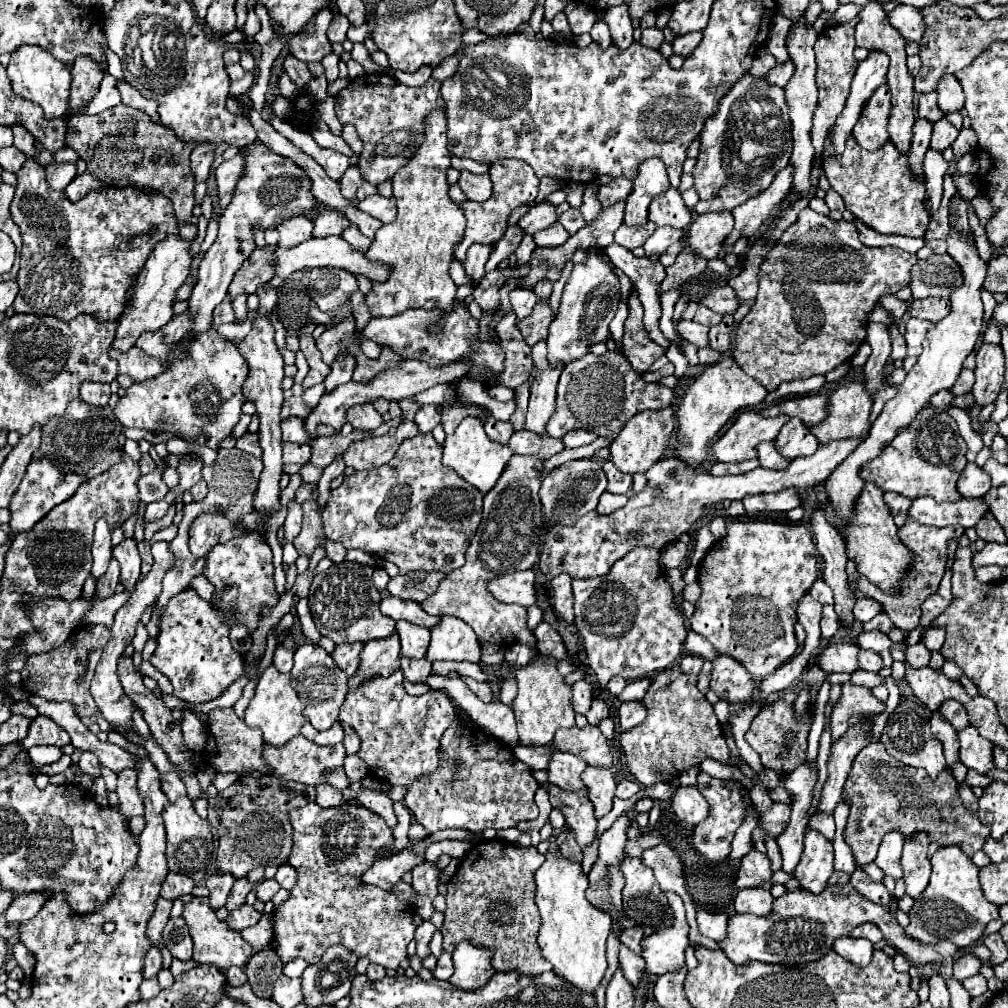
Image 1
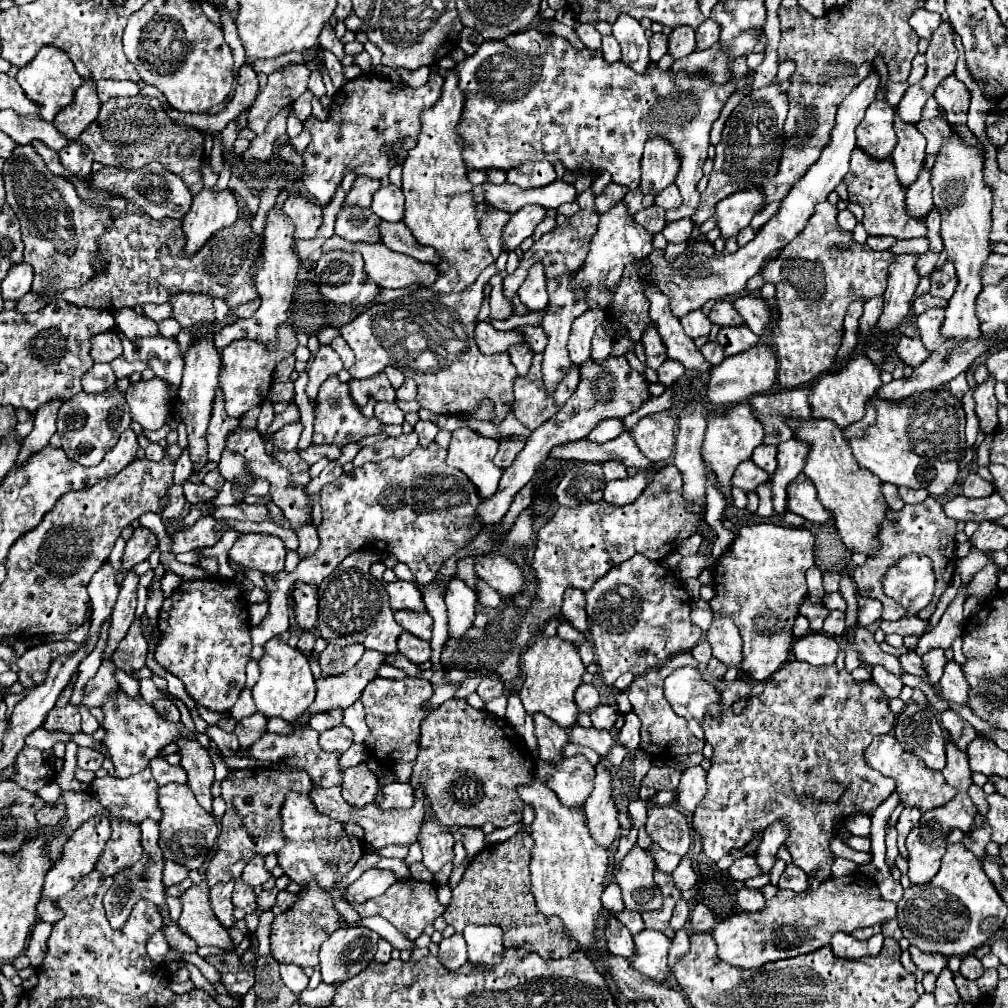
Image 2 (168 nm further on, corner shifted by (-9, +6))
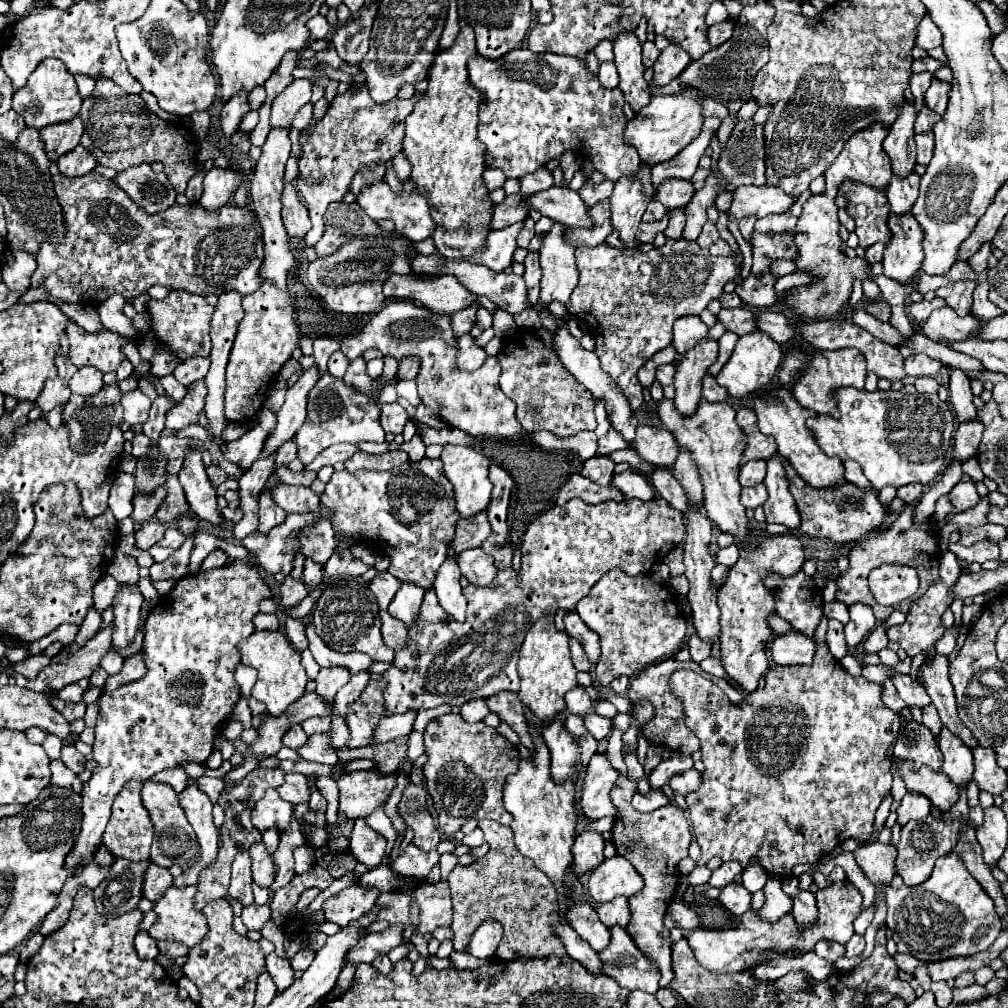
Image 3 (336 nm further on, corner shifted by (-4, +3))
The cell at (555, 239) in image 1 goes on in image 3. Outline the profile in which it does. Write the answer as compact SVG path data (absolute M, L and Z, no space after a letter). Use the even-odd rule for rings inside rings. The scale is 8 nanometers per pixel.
M528 216L528 218L524 220L524 224L522 224L522 230L520 230L520 234L518 234L518 240L516 240L520 248L526 248L526 246L528 246L528 242L532 240L532 236L534 236L532 228L534 228L534 220Z

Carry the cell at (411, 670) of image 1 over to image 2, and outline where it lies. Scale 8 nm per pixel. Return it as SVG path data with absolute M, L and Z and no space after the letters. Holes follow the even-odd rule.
M407 631L401 633L401 639L397 641L399 645L399 651L413 663L421 665L425 661L431 659L431 647L429 647L429 641L423 641L423 639L417 639L415 635L409 635Z

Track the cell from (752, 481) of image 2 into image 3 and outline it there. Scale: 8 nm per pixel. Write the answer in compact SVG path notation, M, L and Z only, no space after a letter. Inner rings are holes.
M760 484L760 486L754 486L754 488L748 488L748 490L742 490L742 498L740 502L746 506L746 508L758 508L766 502L768 498L768 492L766 492L766 486Z

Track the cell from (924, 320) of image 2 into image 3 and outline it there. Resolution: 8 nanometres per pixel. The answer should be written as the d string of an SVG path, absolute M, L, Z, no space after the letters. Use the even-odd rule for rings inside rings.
M944 306L940 310L934 310L922 328L928 338L956 342L956 340L966 340L972 332L978 332L982 328L980 324L982 322L972 314L962 318L950 306Z

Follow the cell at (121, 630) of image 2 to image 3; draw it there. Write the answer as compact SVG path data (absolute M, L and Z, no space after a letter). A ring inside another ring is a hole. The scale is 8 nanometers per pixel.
M112 626L104 628L80 650L72 652L66 662L50 664L44 670L40 670L36 680L28 680L26 688L40 694L56 692L72 682L78 682L80 678L90 678L90 674L100 666L100 658L108 652L110 644L112 644Z

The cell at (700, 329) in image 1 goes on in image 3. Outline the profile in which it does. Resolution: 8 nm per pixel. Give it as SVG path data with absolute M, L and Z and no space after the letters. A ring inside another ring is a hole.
M684 316L676 320L672 346L678 354L686 354L696 342L700 342L708 334L708 326L698 316Z

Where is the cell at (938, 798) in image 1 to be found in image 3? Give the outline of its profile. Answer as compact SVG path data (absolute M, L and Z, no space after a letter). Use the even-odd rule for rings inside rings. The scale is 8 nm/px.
M892 758L892 762L898 764L898 772L904 778L906 788L926 794L936 808L948 812L958 802L960 788L952 786L952 782L948 782L948 776L944 772L934 772L928 770L926 766L922 766L920 772L912 772L908 762L900 764L896 758Z

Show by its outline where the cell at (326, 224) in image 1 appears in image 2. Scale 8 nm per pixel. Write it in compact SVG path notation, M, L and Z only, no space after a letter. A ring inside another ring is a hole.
M359 175L351 187L351 191L347 193L347 199L343 203L343 207L361 207L361 209L369 209L371 205L371 195L381 187L379 181L367 177L367 175Z

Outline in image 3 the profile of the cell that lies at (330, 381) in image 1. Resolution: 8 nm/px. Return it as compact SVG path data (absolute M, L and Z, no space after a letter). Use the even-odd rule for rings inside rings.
M390 302L364 326L360 334L340 342L340 350L348 356L348 360L362 356L368 348L378 348L384 356L392 354L396 358L410 354L420 356L422 366L416 384L422 404L436 410L436 414L444 417L450 426L460 428L474 438L514 438L522 432L522 426L514 414L516 404L498 386L500 366L496 356L488 356L484 366L474 372L454 370L452 362L456 360L456 338L450 328L450 316L430 312L428 308L418 308L412 302Z

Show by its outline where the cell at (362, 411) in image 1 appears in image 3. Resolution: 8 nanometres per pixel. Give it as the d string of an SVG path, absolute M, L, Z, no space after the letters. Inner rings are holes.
M384 404L382 406L382 428L392 434L402 434L408 422L408 414L400 404Z

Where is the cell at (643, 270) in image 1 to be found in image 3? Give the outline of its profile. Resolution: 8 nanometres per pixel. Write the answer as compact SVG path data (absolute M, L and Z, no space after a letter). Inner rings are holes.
M706 374L702 378L702 398L706 398L708 402L726 402L728 400L728 392L726 388L722 388L714 376Z

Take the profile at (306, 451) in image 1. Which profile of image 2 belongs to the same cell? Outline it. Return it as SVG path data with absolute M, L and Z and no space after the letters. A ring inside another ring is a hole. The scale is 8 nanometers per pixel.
M309 445L307 449L297 449L297 453L301 459L305 459L309 465L313 465L321 457L329 457L331 461L337 459L341 455L341 449L333 447L333 445Z

